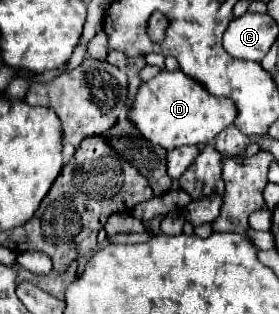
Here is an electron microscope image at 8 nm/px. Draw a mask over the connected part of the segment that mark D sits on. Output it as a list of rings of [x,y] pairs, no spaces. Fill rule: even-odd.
[[[161,70],[155,78],[141,82],[135,100],[127,110],[127,118],[151,144],[173,150],[179,146],[205,144],[215,138],[221,130],[235,122],[235,104],[227,98],[209,94],[181,70]]]

